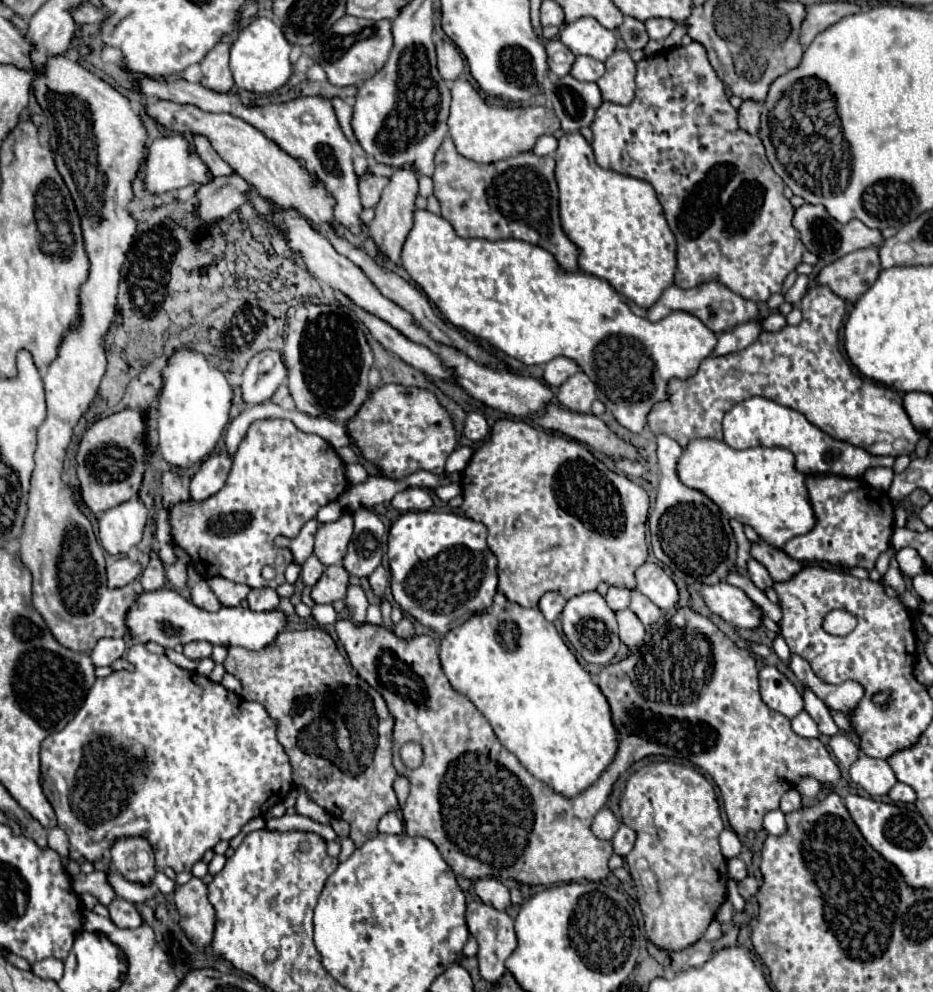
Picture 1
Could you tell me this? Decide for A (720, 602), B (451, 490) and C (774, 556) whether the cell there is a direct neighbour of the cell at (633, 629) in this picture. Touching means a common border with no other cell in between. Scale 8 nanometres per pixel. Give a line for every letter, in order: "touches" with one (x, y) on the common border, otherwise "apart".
A: apart
B: apart
C: apart

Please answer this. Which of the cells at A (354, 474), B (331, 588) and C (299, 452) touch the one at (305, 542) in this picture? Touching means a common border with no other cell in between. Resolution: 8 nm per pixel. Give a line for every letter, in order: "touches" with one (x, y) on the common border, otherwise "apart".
A: apart
B: apart
C: touches (303, 525)

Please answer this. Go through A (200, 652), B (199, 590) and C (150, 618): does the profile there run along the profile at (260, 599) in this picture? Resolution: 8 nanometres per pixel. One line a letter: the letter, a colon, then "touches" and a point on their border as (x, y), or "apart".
A: apart
B: apart
C: touches (262, 611)

